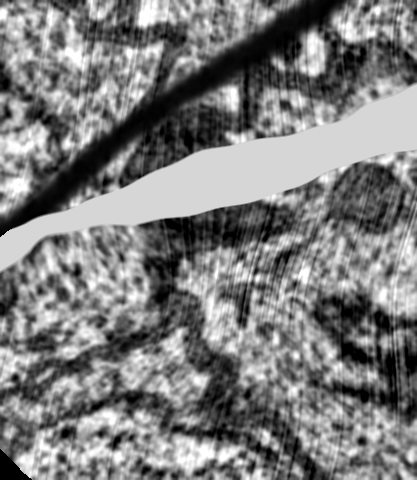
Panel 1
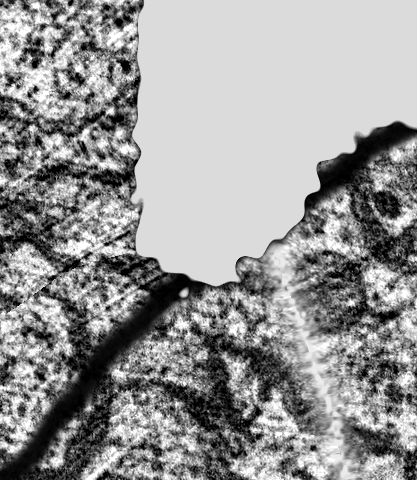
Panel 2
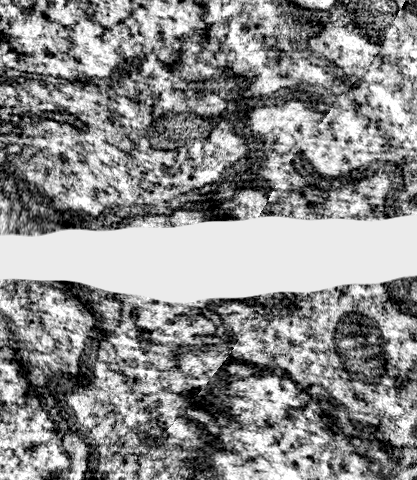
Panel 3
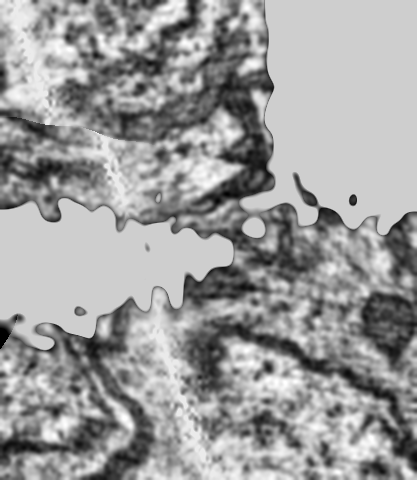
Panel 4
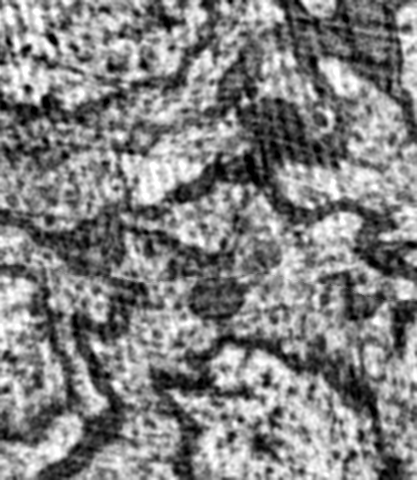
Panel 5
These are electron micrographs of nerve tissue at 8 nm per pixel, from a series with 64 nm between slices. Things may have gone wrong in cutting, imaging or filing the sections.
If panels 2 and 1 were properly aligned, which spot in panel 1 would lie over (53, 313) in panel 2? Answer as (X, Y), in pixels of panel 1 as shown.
(107, 420)

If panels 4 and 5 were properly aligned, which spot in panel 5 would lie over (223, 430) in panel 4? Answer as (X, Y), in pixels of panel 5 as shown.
(229, 441)

